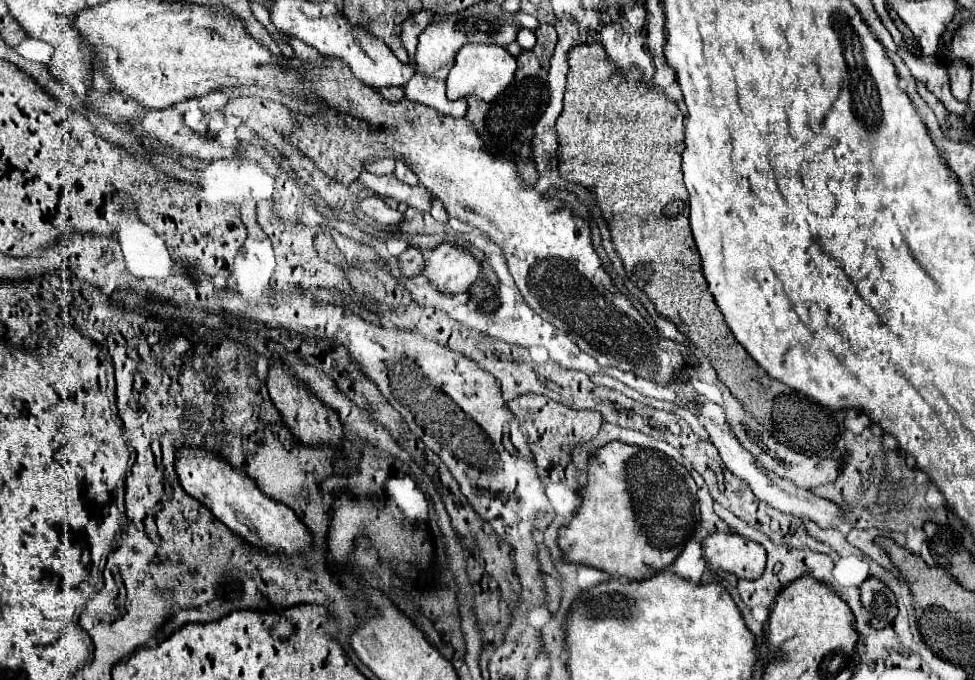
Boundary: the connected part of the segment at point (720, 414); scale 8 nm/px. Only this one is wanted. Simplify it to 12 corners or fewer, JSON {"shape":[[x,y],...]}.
{"shape":[[697,398],[701,424],[725,466],[769,506],[821,528],[841,510],[759,466],[719,404]]}

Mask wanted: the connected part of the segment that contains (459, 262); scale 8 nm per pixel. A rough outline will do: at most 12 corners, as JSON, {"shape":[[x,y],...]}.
{"shape":[[455,242],[439,244],[423,274],[441,292],[465,292],[481,260]]}

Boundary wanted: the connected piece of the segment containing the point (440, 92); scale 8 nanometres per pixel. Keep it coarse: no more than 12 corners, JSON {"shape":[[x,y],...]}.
{"shape":[[415,74],[405,84],[405,96],[461,118],[467,100],[447,100],[445,80]]}

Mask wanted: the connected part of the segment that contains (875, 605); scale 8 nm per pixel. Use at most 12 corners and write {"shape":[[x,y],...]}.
{"shape":[[877,578],[861,584],[871,624],[885,628],[897,616],[895,594]]}

